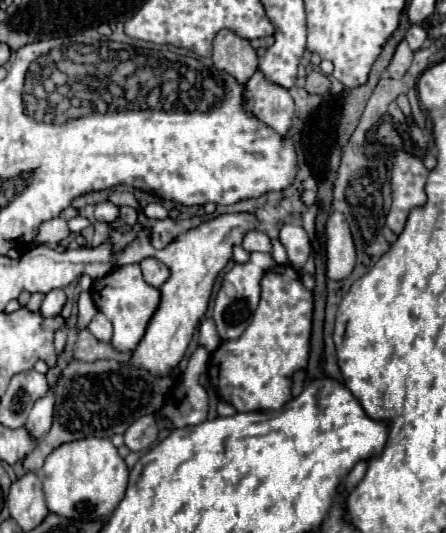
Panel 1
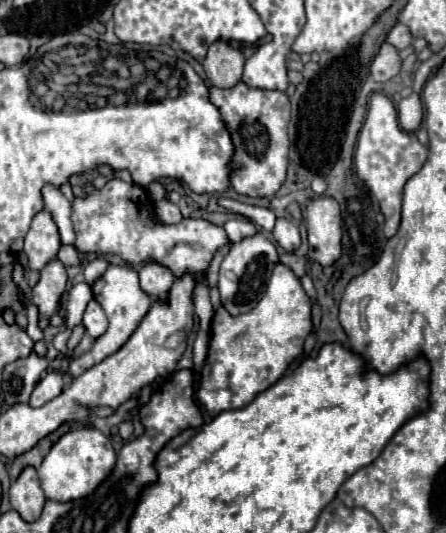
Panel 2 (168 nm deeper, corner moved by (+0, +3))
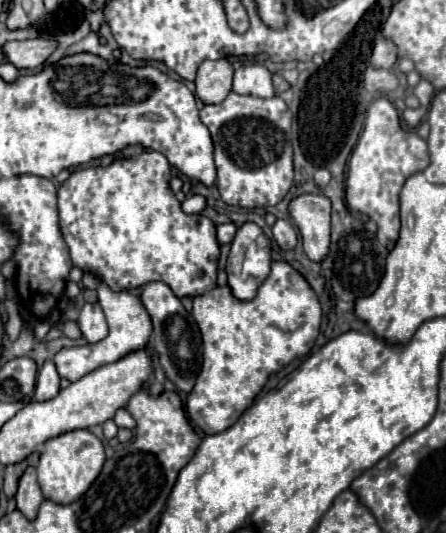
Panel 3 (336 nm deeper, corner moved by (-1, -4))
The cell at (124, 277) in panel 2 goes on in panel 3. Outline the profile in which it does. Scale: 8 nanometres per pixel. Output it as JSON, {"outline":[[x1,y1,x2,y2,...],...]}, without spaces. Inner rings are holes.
{"outline":[[100,284,96,288,98,292,98,302,106,314,106,320,110,324,110,334,96,342,96,344,86,344,86,346,74,346,74,348,62,348,56,356,54,356,54,364,56,364,56,370,62,378,68,378,70,382,76,382,80,380,82,376,86,376,88,372,96,370,98,366,102,364,110,364,110,362,116,362,120,360,122,356,126,356,128,352,132,350,140,350,146,346,148,342,148,336,152,334,152,320,150,320,150,314,146,312,146,308,142,308,142,302,138,300,138,296,134,296,132,292,128,290,112,290,108,284]]}

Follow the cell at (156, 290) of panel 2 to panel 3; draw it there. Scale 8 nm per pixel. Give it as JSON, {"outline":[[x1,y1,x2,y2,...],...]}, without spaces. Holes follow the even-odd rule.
{"outline":[[148,282,142,288,140,300,152,318,154,330,152,330,150,342,160,358,160,366,164,368,166,378,170,382,174,382,180,392,188,394,194,388,198,372,202,370,202,340,200,340,198,326,194,324,190,314,184,310,182,302,174,296,174,292,170,290,168,284]]}

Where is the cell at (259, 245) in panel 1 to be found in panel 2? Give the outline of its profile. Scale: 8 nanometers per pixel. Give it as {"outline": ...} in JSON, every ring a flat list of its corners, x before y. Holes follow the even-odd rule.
{"outline":[[229,219,223,225,223,229,227,231,227,237,229,237,231,243,237,243,237,241,241,241,241,239,251,237,251,235,257,233,255,225,251,221,245,221,245,219]]}

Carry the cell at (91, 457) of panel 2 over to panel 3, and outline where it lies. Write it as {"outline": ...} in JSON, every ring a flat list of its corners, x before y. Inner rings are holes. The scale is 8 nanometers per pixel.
{"outline":[[72,430,48,440,42,448,40,464,36,466,44,498,56,504,70,504,78,500,98,478,104,462,106,462,104,444,88,430]]}

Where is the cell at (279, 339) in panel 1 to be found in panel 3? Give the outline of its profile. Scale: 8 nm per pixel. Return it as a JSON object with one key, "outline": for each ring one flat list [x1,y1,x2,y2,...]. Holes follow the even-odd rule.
{"outline":[[274,262,266,284,262,284,254,300,234,300,226,286,216,286,210,294,194,298,192,316,202,334,204,360,202,372,186,398,186,410,204,434,218,434,252,406,270,374,312,350,322,310,310,284,290,264]]}

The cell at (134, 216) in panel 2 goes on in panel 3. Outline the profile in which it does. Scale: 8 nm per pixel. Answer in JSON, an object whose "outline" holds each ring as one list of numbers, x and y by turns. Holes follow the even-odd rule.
{"outline":[[144,150,144,154,134,160,116,160,108,168,82,168,72,172,58,188,58,210,60,228,74,266,98,276,114,290,130,290,160,280,168,284,178,298,208,294,216,286,216,266,220,256,216,226,202,214,184,214,180,202,172,190,168,190,168,182,168,160,150,150]]}

